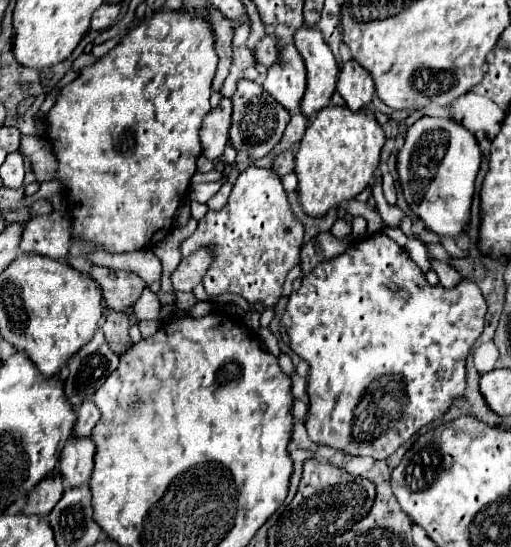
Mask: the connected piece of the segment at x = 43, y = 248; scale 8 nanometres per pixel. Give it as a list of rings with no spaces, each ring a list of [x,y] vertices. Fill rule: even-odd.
[[[63,211],[33,217],[25,225],[19,247],[23,253],[65,261],[69,257],[69,217]]]

